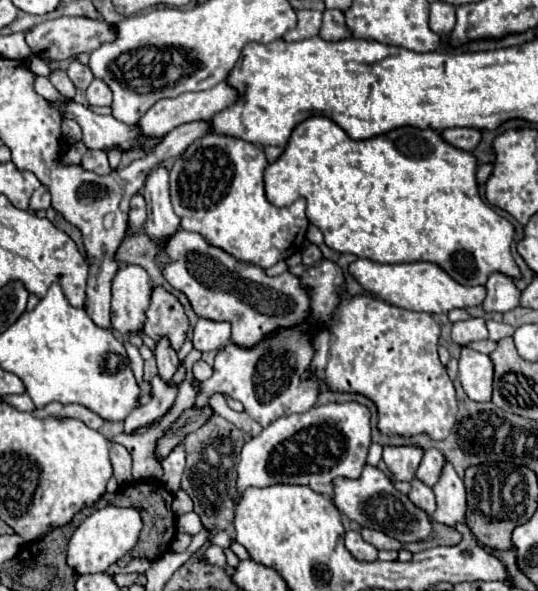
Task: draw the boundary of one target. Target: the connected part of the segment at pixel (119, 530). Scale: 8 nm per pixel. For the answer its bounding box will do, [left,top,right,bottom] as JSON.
[67,505,143,573]

